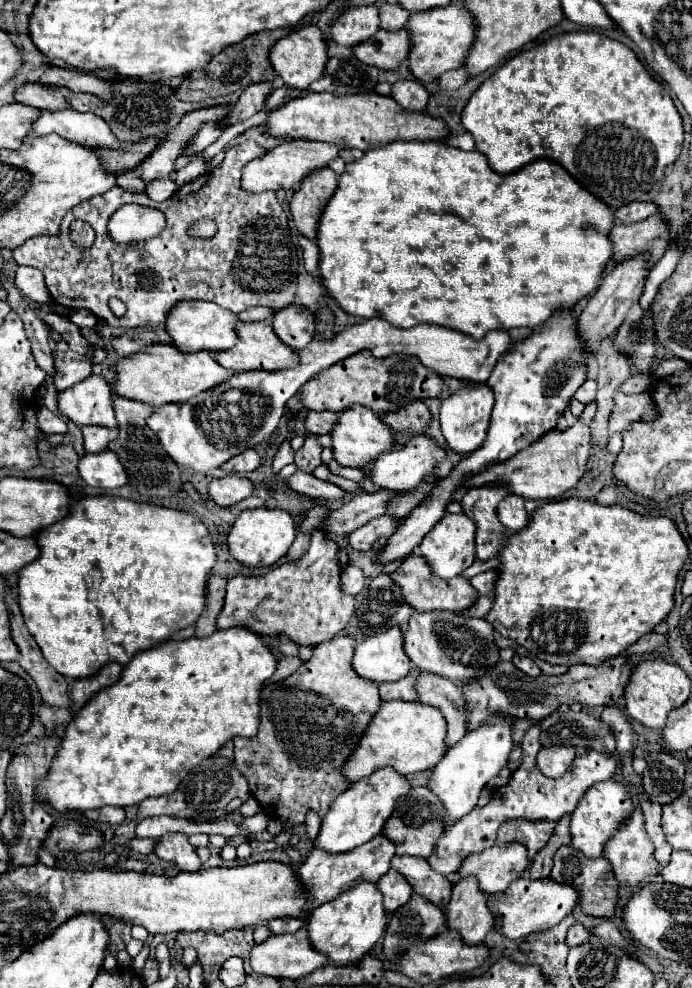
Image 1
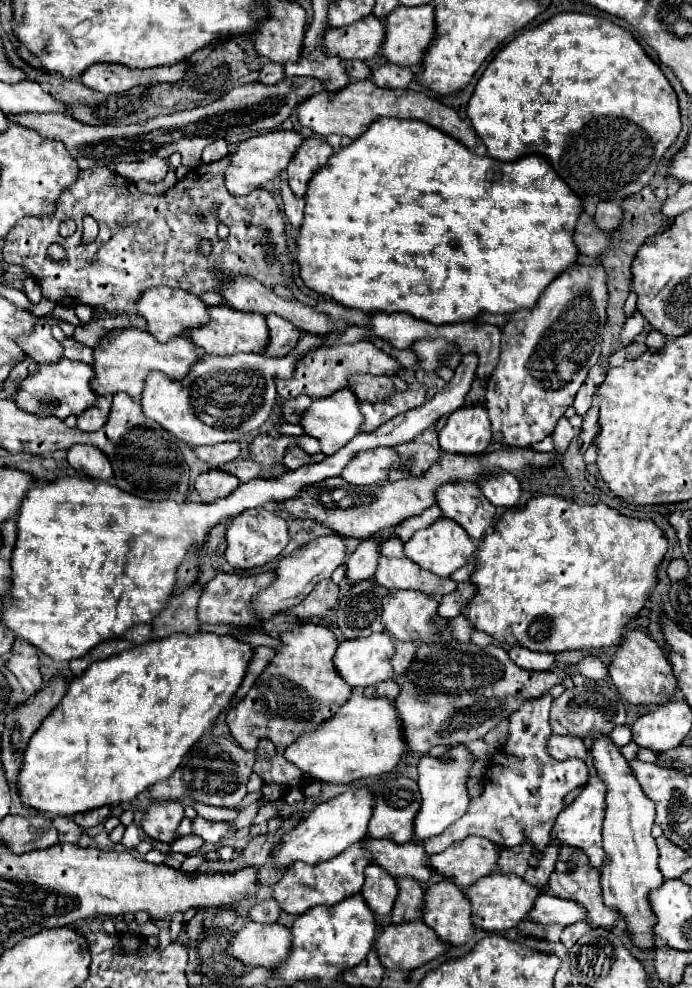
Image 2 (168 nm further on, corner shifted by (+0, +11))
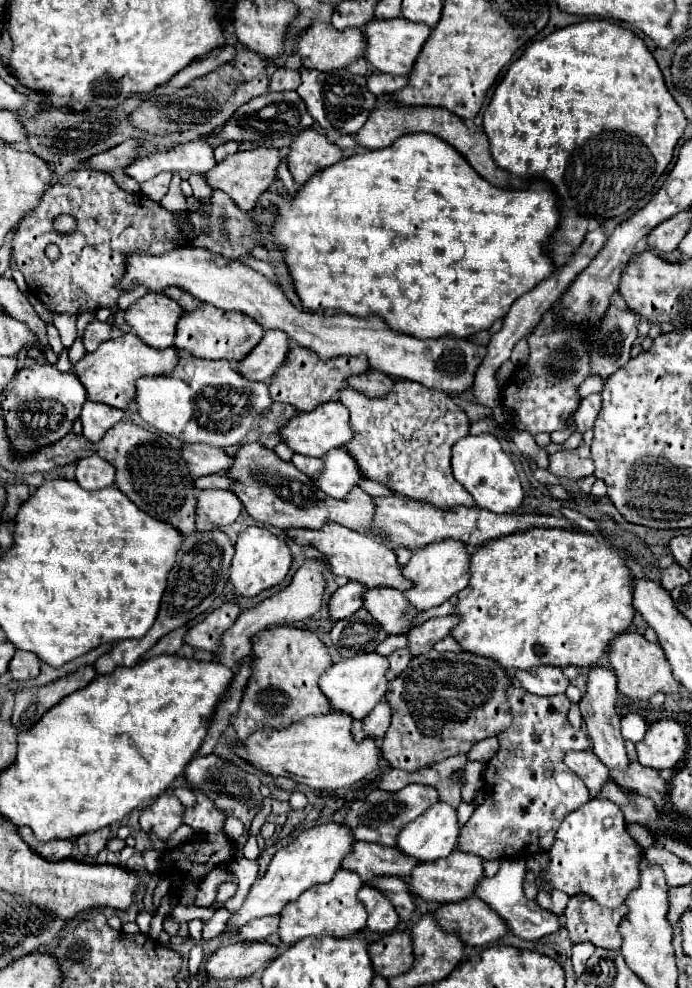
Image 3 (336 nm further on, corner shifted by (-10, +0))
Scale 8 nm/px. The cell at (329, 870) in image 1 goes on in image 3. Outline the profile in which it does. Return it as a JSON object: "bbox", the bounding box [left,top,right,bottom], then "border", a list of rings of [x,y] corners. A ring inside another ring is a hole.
{"bbox":[280,869,366,945],"border":[[[340,869],[330,883],[310,887],[294,903],[286,903],[280,911],[280,939],[292,945],[308,935],[334,935],[346,937],[366,927],[366,907],[362,907],[356,893],[362,887],[362,879],[354,871]]]}

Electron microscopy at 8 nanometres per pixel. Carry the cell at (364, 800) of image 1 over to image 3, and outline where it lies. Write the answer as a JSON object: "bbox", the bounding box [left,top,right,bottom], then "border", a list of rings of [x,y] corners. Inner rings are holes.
{"bbox":[228,823,356,929],"border":[[[322,823],[322,825],[316,825],[308,831],[302,831],[294,841],[290,841],[286,847],[282,847],[280,851],[274,853],[264,877],[260,881],[256,881],[244,901],[244,905],[240,907],[240,911],[236,911],[234,915],[230,915],[228,923],[238,929],[242,925],[246,925],[248,921],[256,919],[256,917],[264,917],[264,915],[278,915],[282,911],[282,907],[288,903],[288,901],[294,901],[298,899],[298,895],[314,885],[322,885],[322,883],[328,883],[338,869],[342,869],[342,859],[352,851],[356,839],[350,835],[350,827],[346,827],[346,823]]]}

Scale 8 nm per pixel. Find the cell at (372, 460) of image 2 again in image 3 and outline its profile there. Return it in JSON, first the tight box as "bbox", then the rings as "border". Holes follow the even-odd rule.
{"bbox":[316,447,362,499],"border":[[[342,447],[330,451],[324,457],[324,473],[316,479],[316,485],[330,497],[342,499],[360,481],[362,481],[362,473],[358,471],[358,461]]]}

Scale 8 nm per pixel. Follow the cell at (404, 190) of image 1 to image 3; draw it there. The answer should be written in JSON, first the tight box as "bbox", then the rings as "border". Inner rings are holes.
{"bbox":[272,133,562,339],"border":[[[430,133],[402,135],[386,149],[356,153],[348,159],[334,163],[332,167],[326,167],[324,171],[308,179],[306,187],[300,187],[294,199],[282,199],[280,203],[276,203],[280,217],[276,219],[272,233],[278,247],[286,251],[286,263],[294,277],[294,287],[306,309],[310,311],[336,309],[356,317],[378,315],[392,329],[398,329],[406,335],[416,335],[418,339],[440,339],[440,337],[462,339],[482,329],[488,329],[496,319],[504,319],[510,311],[510,305],[518,297],[532,291],[540,281],[548,279],[556,271],[548,249],[550,249],[550,235],[554,235],[554,227],[558,227],[558,219],[562,219],[560,199],[558,195],[554,195],[554,191],[550,191],[550,187],[538,181],[540,179],[530,181],[530,187],[526,189],[496,187],[488,183],[488,179],[482,179],[482,175],[478,175],[464,159],[464,155],[454,151],[454,147],[450,147],[446,141],[438,139],[436,135],[430,135]]]}

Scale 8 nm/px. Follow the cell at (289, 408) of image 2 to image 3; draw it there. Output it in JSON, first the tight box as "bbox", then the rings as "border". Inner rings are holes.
{"bbox":[260,403,298,449],"border":[[[274,403],[264,417],[260,419],[260,443],[264,443],[266,447],[274,449],[282,439],[278,439],[278,431],[296,415],[298,411],[290,405],[284,403]]]}

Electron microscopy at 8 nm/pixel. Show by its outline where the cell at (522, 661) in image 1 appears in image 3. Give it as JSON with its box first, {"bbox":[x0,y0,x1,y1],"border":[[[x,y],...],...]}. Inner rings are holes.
{"bbox":[514,667,570,695],"border":[[[532,667],[530,671],[516,671],[514,677],[534,695],[558,695],[570,685],[558,667]]]}

